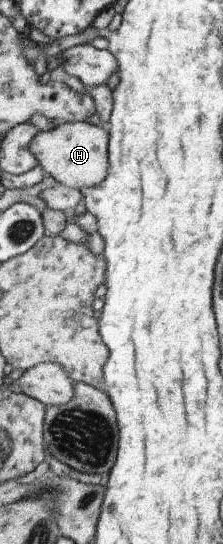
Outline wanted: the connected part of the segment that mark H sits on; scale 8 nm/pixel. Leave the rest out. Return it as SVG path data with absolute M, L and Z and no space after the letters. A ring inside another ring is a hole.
M86 121L59 124L49 131L38 131L28 143L37 164L62 186L71 189L101 183L108 168L107 131Z

